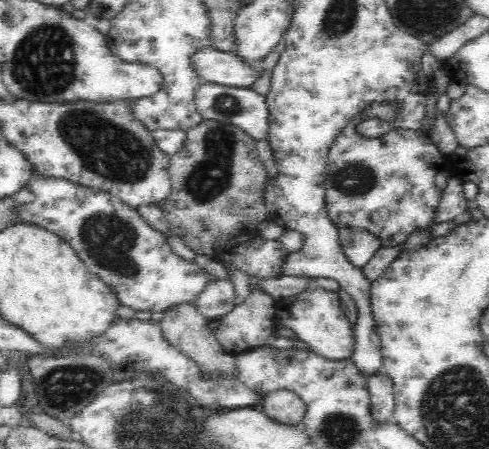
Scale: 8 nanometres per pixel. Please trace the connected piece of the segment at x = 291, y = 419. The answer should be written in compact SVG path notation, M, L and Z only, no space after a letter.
M279 389L261 399L264 414L279 425L303 426L305 404L296 393Z

